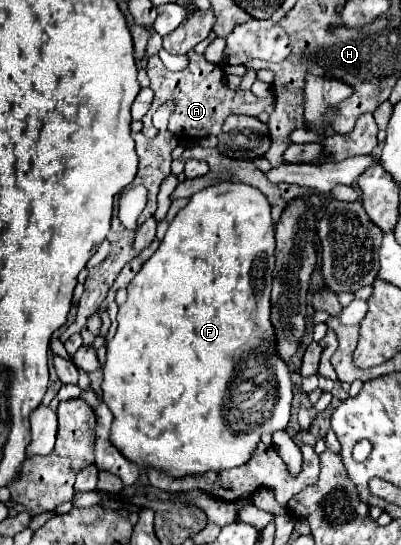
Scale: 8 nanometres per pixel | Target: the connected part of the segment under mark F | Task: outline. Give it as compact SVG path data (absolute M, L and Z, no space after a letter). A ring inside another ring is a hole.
M222 182L216 186L210 186L198 194L194 194L188 204L176 214L176 218L170 222L170 228L160 242L158 250L142 264L140 272L132 278L128 286L128 300L124 306L118 310L118 330L116 336L108 342L106 346L106 364L104 364L104 382L102 382L102 392L104 392L104 402L114 414L112 422L112 432L110 440L118 450L132 460L138 466L154 466L170 472L176 478L182 478L186 474L202 474L208 470L228 470L234 466L242 466L244 462L250 460L254 446L260 442L260 436L264 432L276 432L288 426L290 420L290 404L292 404L292 380L288 374L288 366L274 356L274 330L270 324L270 288L272 288L272 272L274 272L274 250L276 250L276 238L274 238L274 220L270 212L270 204L266 202L266 196L254 188L246 186L242 182ZM258 348L266 348L266 354L270 354L270 366L274 366L274 376L276 376L276 398L274 398L274 408L272 412L264 416L262 422L246 422L246 428L234 428L226 418L224 418L224 402L228 396L228 390L232 386L230 374L234 374L234 362L238 358L246 358L248 352L254 352Z

